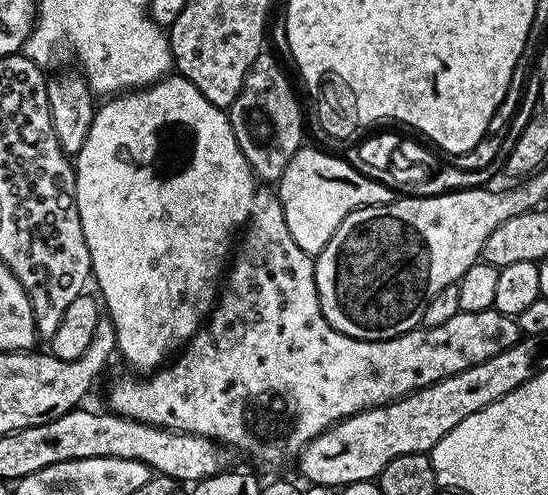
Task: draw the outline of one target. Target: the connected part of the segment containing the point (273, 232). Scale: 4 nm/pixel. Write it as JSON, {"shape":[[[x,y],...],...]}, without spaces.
{"shape":[[[259,187],[255,190],[251,217],[241,233],[243,242],[240,245],[238,242],[237,248],[230,258],[229,268],[225,273],[225,284],[222,286],[206,324],[183,346],[174,360],[154,370],[146,379],[136,379],[134,376],[131,376],[132,378],[119,377],[112,383],[111,390],[107,393],[107,401],[111,404],[108,406],[120,417],[128,417],[146,425],[160,425],[163,429],[174,429],[177,433],[192,433],[193,435],[207,437],[210,441],[216,442],[228,450],[234,451],[236,449],[237,452],[252,457],[259,465],[283,465],[286,461],[294,462],[300,451],[314,437],[321,435],[331,425],[337,424],[343,418],[352,417],[366,409],[388,405],[391,401],[399,401],[410,393],[429,387],[449,375],[457,375],[468,369],[470,365],[481,363],[485,359],[497,355],[502,349],[507,349],[519,342],[521,334],[518,320],[503,316],[494,307],[485,311],[473,311],[472,313],[461,311],[457,315],[453,315],[453,319],[445,319],[445,323],[440,325],[410,329],[407,333],[384,341],[366,341],[337,331],[327,322],[321,311],[321,303],[317,295],[317,283],[315,282],[316,258],[310,253],[301,251],[301,247],[297,247],[293,235],[289,235],[289,223],[285,223],[285,211],[279,202],[278,192],[271,190],[270,193],[267,189],[270,188]]]}

